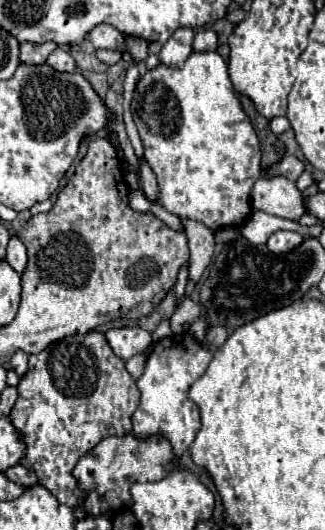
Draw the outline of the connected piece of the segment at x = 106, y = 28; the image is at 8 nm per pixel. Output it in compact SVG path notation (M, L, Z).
M103 23L95 29L91 29L89 33L89 41L93 43L95 49L117 49L117 51L125 51L125 45L123 45L123 33L117 31L115 27Z

